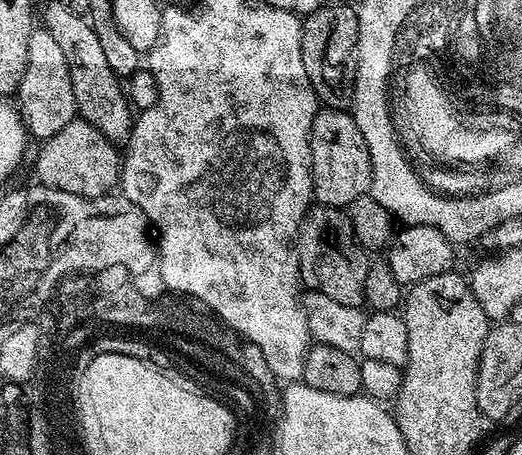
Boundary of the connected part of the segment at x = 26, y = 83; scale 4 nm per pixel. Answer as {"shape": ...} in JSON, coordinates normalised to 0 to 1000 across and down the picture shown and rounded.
{"shape":[[[69,64],[54,81],[54,143],[31,202],[33,218],[42,233],[38,251],[50,286],[59,299],[67,297],[73,310],[98,305],[107,292],[115,292],[115,284],[123,284],[123,275],[130,275],[130,266],[146,259],[149,233],[146,213],[138,204],[138,169],[130,152],[130,134],[123,134],[123,116],[115,108],[115,97],[100,84],[100,73],[84,64]]]}

